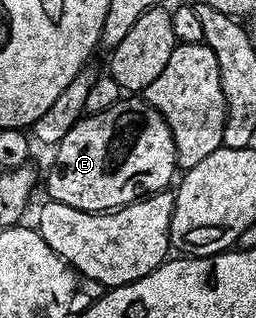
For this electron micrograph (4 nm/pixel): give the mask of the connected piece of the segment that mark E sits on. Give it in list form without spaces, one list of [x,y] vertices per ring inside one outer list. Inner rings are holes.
[[[126,98],[108,106],[108,110],[103,112],[83,115],[82,119],[74,123],[72,130],[64,134],[53,152],[54,165],[51,166],[50,173],[44,176],[45,195],[56,202],[64,202],[64,206],[85,212],[112,212],[115,208],[131,204],[133,200],[141,200],[154,192],[169,189],[175,179],[178,162],[174,135],[168,122],[164,122],[162,115],[144,98]]]

